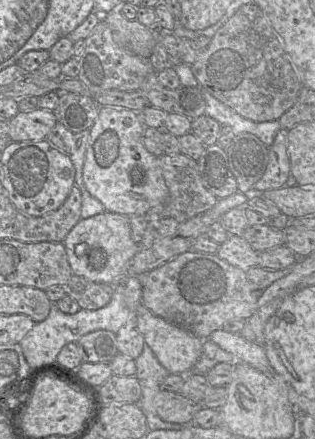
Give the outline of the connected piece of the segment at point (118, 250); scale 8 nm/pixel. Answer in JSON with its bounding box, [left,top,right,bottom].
[63,212,139,286]

